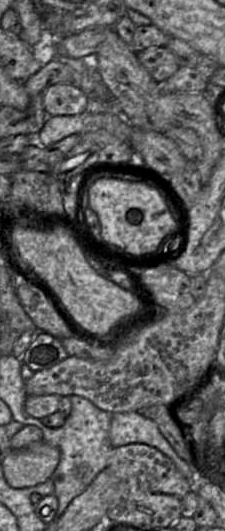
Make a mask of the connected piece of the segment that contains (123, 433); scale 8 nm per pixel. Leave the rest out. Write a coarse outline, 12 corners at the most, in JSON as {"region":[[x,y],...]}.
{"region":[[140,412],[114,413],[114,448],[155,447],[194,484],[200,479],[157,424]]}

